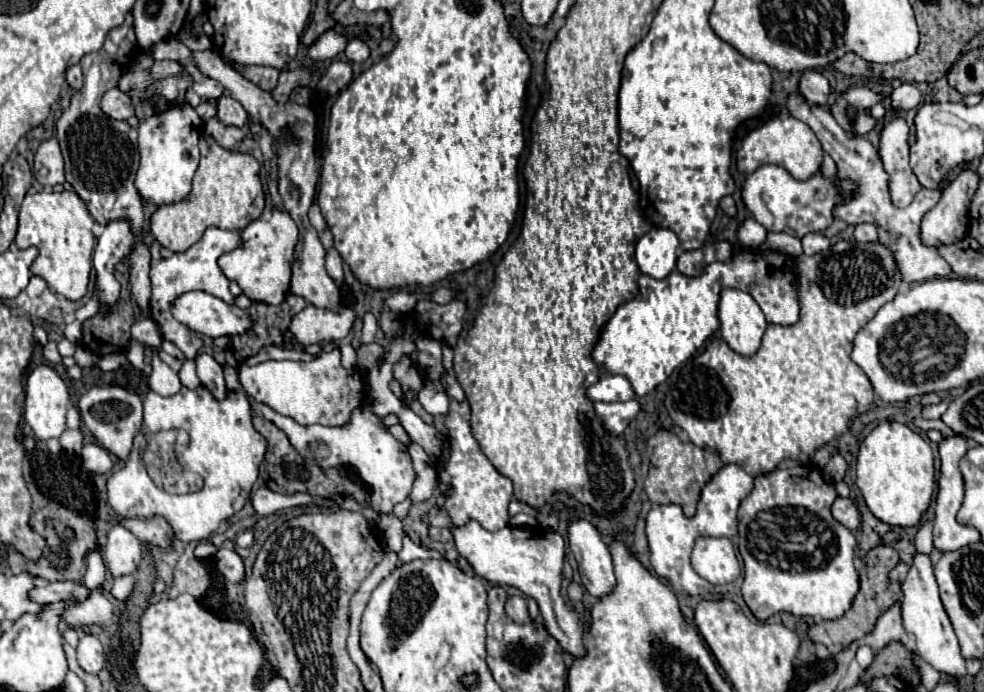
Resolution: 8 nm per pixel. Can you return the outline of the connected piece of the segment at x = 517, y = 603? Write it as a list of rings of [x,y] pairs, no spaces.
[[[513,595],[507,599],[507,605],[505,605],[505,611],[507,615],[515,621],[515,623],[529,623],[529,613],[527,613],[527,601],[525,597],[519,597],[519,595]]]

